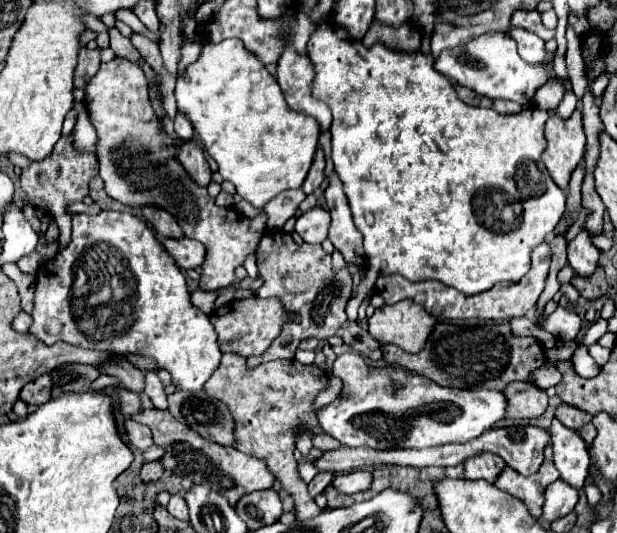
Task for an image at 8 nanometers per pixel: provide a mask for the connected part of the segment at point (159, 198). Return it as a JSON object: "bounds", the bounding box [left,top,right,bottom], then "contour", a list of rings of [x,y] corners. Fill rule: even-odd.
{"bounds":[85,58,263,290],"contour":[[[113,58],[107,64],[101,64],[99,72],[91,78],[91,82],[85,88],[85,106],[89,110],[91,122],[95,122],[95,130],[99,136],[99,176],[105,184],[107,194],[131,208],[143,208],[143,206],[155,206],[163,208],[169,214],[173,214],[183,228],[185,236],[191,236],[199,240],[207,248],[203,274],[201,274],[201,288],[203,290],[219,290],[233,282],[235,270],[245,264],[245,258],[249,254],[257,252],[257,246],[263,238],[263,234],[249,230],[249,218],[245,218],[235,208],[221,208],[215,204],[215,200],[207,194],[205,186],[199,186],[191,180],[187,170],[177,162],[177,146],[175,138],[167,136],[159,120],[151,108],[149,92],[147,92],[147,80],[137,62],[131,62],[127,58]]]}

